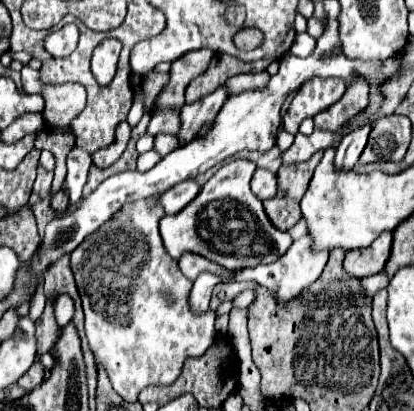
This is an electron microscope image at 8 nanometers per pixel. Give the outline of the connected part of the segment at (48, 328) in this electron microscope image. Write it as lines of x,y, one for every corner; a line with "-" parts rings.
47,302
43,316
35,322
35,326
37,326
37,354
39,356
49,352
49,348
53,346
55,336
57,336
57,328
59,326
57,326
57,322
53,318
53,310
51,308
53,308
53,302

